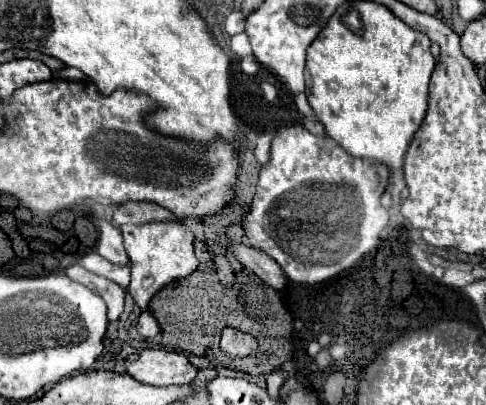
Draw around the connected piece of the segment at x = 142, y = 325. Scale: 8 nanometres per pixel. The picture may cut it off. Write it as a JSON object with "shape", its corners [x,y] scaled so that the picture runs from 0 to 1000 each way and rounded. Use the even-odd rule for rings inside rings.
{"shape":[[[292,770],[292,775],[288,775],[288,790],[284,790],[280,815],[284,815],[284,825],[296,830],[296,835],[317,835],[317,830],[329,820],[325,795],[317,790],[317,780],[313,780],[309,770]]]}

